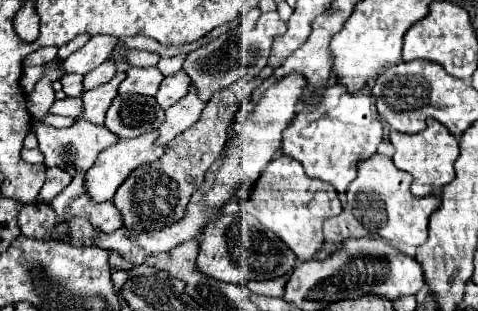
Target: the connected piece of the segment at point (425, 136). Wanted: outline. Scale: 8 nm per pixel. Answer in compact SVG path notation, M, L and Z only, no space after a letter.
M427 119L427 129L417 133L417 135L403 135L403 133L393 131L389 135L389 139L395 145L395 155L393 155L395 167L413 177L413 183L411 183L413 195L417 195L417 197L425 197L425 195L439 197L443 193L443 187L455 179L453 163L459 155L459 143L447 131L447 127L443 123L439 123L437 119Z

